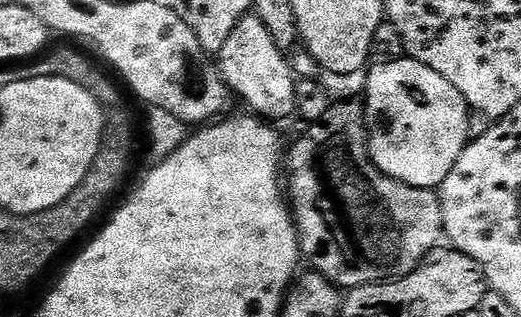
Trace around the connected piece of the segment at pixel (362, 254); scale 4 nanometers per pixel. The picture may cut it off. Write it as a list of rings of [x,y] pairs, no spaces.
[[[361,99],[342,100],[331,103],[328,114],[317,122],[311,123],[310,128],[295,142],[284,156],[284,188],[288,193],[290,211],[294,217],[294,229],[298,232],[298,247],[307,264],[313,271],[319,272],[328,283],[339,290],[349,290],[365,284],[380,284],[400,276],[407,276],[411,270],[423,260],[433,248],[439,247],[443,239],[442,230],[442,201],[437,191],[428,188],[408,186],[404,182],[386,176],[374,164],[370,157],[370,138],[366,130],[366,105]]]

